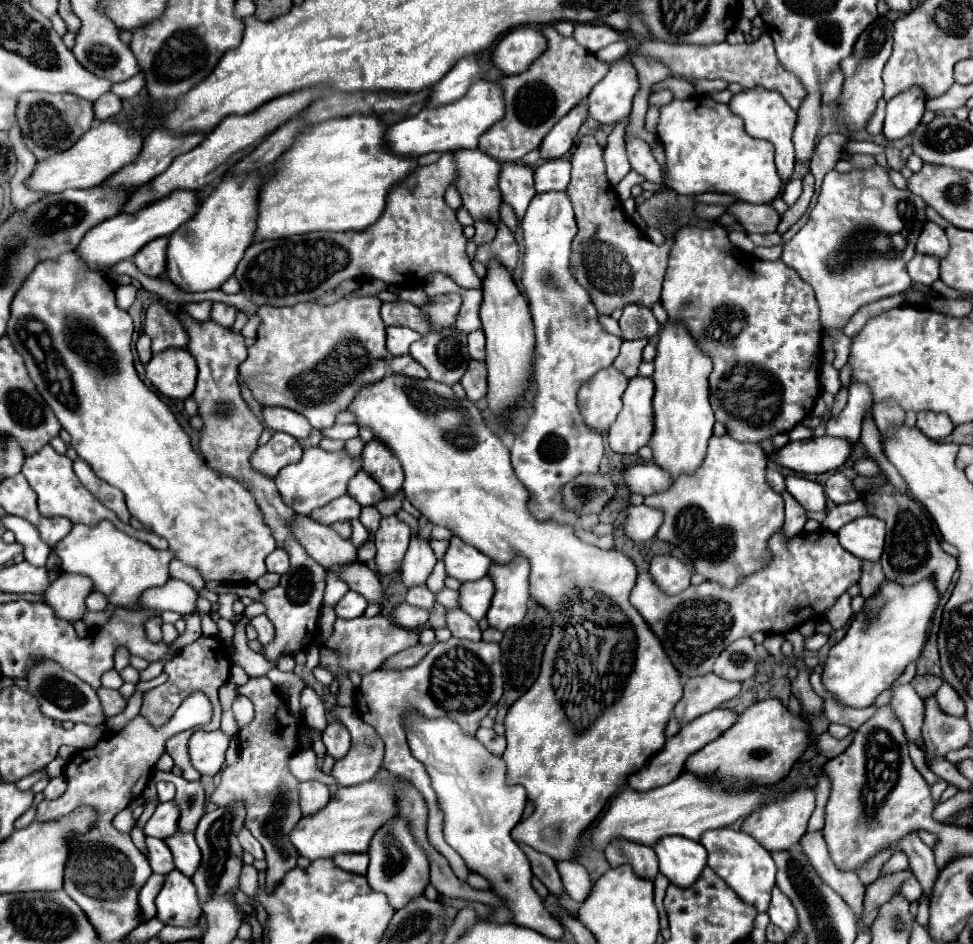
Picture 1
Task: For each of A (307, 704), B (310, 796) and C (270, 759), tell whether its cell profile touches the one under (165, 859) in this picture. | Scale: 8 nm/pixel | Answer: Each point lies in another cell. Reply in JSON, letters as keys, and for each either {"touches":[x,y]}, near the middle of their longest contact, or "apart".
{"A":"apart","B":"apart","C":"apart"}

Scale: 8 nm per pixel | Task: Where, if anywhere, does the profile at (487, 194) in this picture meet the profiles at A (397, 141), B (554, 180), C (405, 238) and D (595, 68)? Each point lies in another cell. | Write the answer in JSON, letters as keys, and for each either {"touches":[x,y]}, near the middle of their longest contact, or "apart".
{"A":{"touches":[465,148]},"B":"apart","C":{"touches":[456,167]},"D":{"touches":[489,155]}}

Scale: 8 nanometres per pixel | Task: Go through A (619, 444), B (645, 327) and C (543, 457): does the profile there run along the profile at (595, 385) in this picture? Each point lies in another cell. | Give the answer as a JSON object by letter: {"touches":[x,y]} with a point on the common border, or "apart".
{"A":{"touches":[621,407]},"B":"apart","C":{"touches":[579,406]}}

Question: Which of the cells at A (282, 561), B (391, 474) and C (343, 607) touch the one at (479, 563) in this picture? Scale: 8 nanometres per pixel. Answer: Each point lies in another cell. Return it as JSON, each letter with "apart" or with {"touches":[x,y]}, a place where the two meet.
{"A":"apart","B":"apart","C":"apart"}

